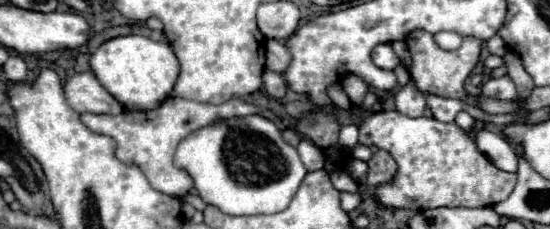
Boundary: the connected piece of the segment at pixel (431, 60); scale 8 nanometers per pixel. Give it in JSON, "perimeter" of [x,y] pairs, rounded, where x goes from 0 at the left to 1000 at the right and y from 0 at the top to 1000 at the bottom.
{"perimeter":[[[756,131],[749,148],[742,148],[738,192],[749,227],[749,288],[745,288],[745,323],[760,376],[764,402],[785,402],[793,419],[807,419],[807,428],[844,428],[844,341],[855,332],[858,297],[865,288],[869,253],[873,253],[873,175],[847,157],[844,192],[825,218],[825,227],[811,227],[804,218],[793,183],[789,157],[771,140],[771,131]]]}

